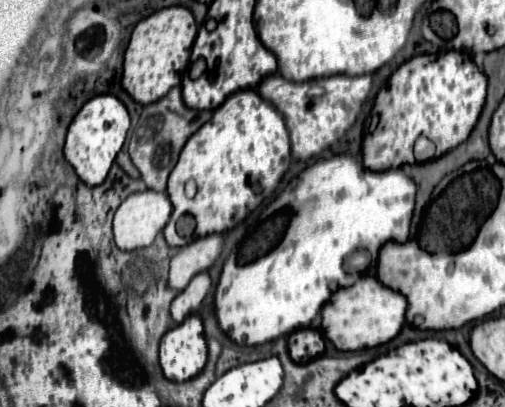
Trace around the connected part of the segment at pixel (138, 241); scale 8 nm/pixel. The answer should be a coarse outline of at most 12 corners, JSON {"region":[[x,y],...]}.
{"region":[[166,193],[128,195],[114,215],[116,247],[152,245],[170,221]]}

